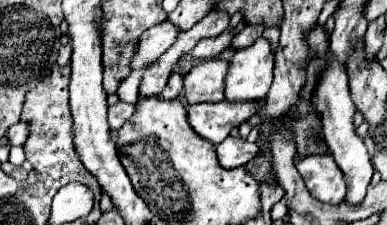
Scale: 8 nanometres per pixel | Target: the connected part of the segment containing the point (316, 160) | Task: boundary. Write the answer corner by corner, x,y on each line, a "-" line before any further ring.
332,154
304,156
294,162
308,192
326,204
340,204
346,196
346,184
342,170
334,162

